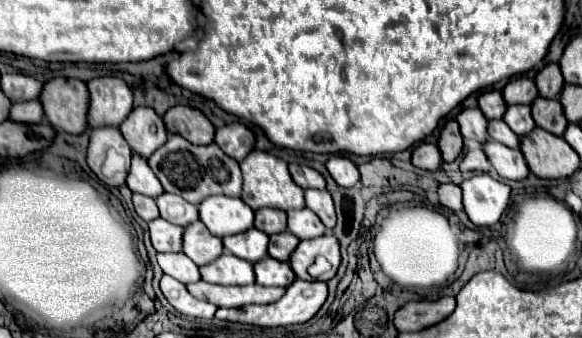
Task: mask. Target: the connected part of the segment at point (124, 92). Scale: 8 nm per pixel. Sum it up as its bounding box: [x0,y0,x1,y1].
[87,76,133,128]

